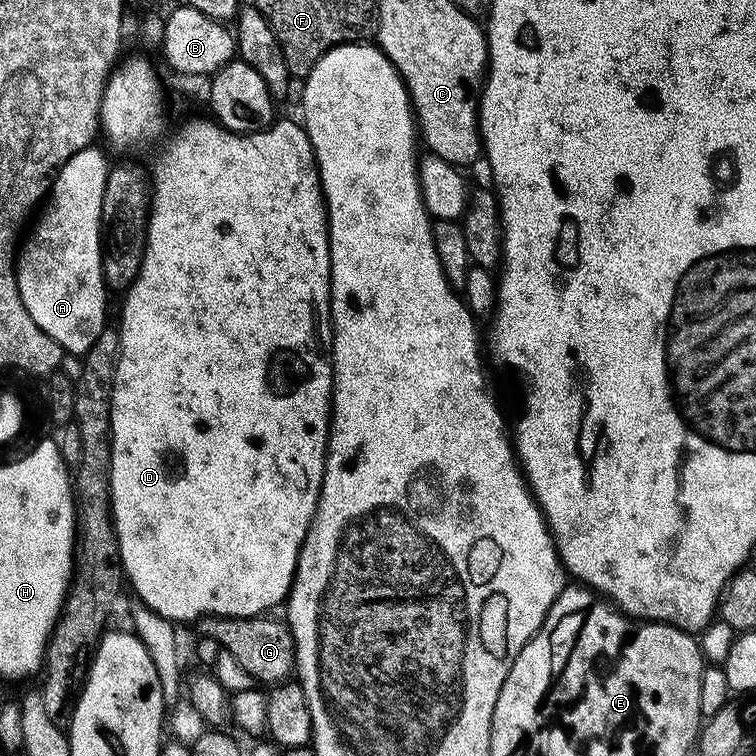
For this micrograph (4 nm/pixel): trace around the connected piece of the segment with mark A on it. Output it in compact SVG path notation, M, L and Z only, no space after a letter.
M93 146L78 150L74 158L70 158L56 174L52 187L46 197L46 203L39 213L40 221L32 233L27 233L16 261L16 281L22 302L26 310L30 310L30 318L58 342L65 353L83 357L90 346L94 346L94 338L102 334L106 327L104 320L104 271L102 270L102 254L100 253L100 219L102 218L102 194L106 190L106 178L110 171L110 163Z

